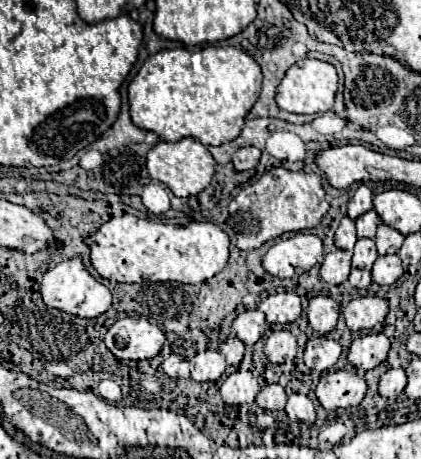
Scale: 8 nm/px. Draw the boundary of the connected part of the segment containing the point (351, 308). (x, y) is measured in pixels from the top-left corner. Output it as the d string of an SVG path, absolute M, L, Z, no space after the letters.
M367 295L367 297L353 299L343 309L343 319L351 331L363 331L363 329L373 329L375 325L383 323L387 311L389 307L385 299Z

